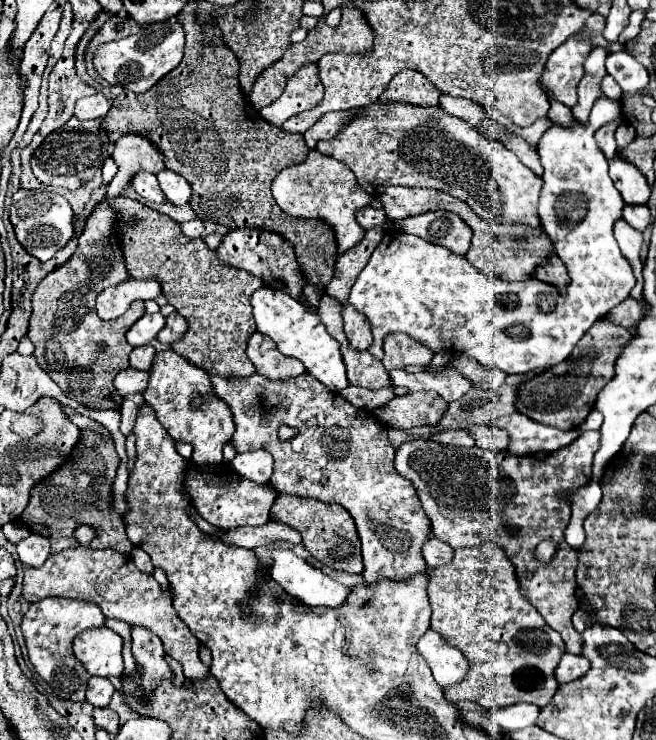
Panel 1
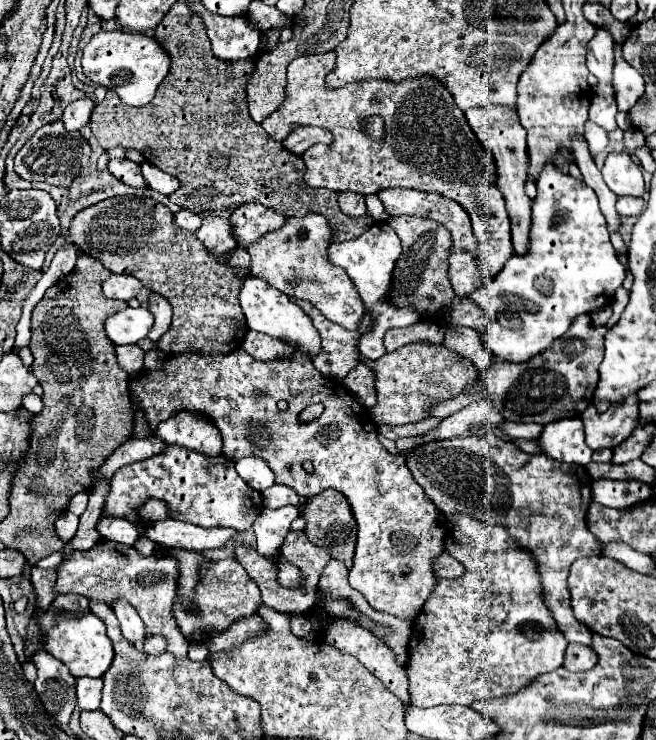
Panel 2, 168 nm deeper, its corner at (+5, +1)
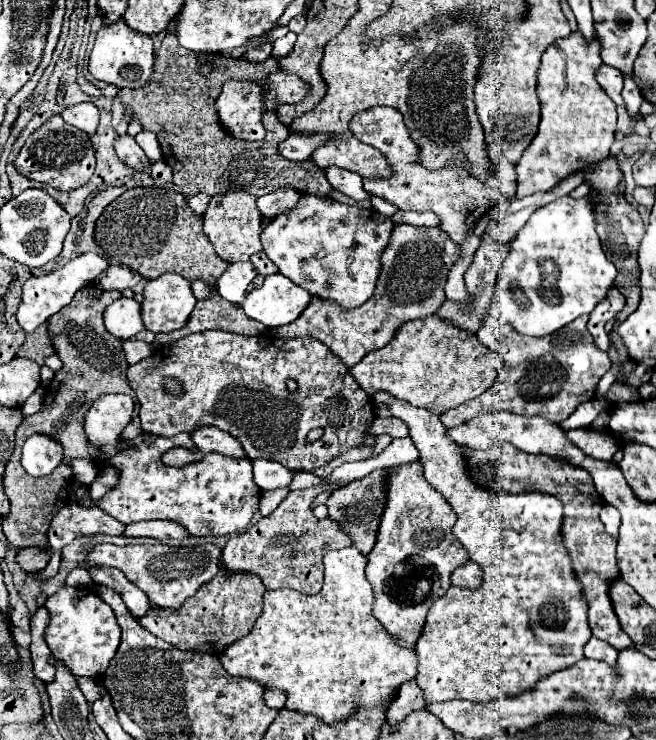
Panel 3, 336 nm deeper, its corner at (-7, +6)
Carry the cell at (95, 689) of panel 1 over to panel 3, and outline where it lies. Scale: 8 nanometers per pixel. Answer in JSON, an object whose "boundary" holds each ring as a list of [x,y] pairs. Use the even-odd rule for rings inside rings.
{"boundary":[[[76,677],[76,683],[78,683],[80,691],[84,693],[84,697],[86,697],[86,701],[88,701],[90,705],[100,697],[100,689],[102,689],[102,681],[100,681],[100,679]]]}

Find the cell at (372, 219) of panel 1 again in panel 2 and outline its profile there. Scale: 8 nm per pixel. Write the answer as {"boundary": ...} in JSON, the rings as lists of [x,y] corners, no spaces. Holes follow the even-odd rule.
{"boundary":[[[340,192],[340,194],[338,194],[338,204],[340,204],[340,210],[342,210],[344,214],[348,214],[350,218],[366,216],[364,196],[360,196],[360,194],[354,194],[354,192]]]}

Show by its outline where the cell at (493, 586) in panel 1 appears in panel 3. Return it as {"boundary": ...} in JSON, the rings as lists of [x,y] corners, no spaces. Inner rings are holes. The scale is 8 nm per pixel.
{"boundary":[[[382,391],[372,399],[376,403],[386,403],[392,415],[408,425],[410,437],[420,451],[424,477],[436,491],[446,497],[446,501],[458,515],[454,537],[466,547],[470,559],[484,571],[484,583],[480,589],[470,591],[452,587],[452,593],[440,597],[428,611],[424,631],[416,645],[416,683],[422,689],[426,703],[452,699],[490,703],[492,699],[502,695],[514,697],[528,689],[534,689],[536,681],[560,669],[568,669],[584,659],[582,649],[592,633],[588,627],[588,605],[584,601],[584,593],[580,593],[580,581],[576,581],[568,551],[564,549],[562,503],[546,493],[500,499],[502,493],[488,493],[486,489],[480,489],[472,481],[472,477],[468,477],[468,467],[464,465],[464,447],[448,437],[448,429],[442,425],[438,415],[428,413],[420,407],[412,407],[406,401],[394,399],[392,395]]]}

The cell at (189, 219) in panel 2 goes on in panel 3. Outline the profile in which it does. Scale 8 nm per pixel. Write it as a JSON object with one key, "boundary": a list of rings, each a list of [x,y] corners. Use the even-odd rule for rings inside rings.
{"boundary":[[[198,193],[198,195],[194,195],[194,197],[188,199],[188,205],[192,207],[194,213],[202,215],[206,211],[206,207],[208,207],[208,201],[210,201],[210,197],[206,193]]]}

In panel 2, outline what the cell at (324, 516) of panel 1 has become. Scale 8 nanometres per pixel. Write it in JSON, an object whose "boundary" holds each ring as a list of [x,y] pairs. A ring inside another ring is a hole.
{"boundary":[[[324,490],[322,494],[316,494],[312,498],[308,498],[302,506],[300,506],[300,518],[306,520],[306,536],[312,544],[326,548],[328,554],[334,560],[344,562],[346,568],[352,568],[352,558],[354,558],[354,544],[356,544],[356,522],[350,510],[350,504],[346,502],[346,498],[340,496],[340,492],[336,490]]]}

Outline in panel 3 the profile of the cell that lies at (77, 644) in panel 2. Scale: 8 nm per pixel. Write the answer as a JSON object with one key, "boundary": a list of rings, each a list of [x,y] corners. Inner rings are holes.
{"boundary":[[[64,585],[46,599],[44,607],[50,613],[50,623],[44,631],[44,639],[52,657],[68,667],[76,677],[102,677],[120,645],[120,627],[110,605],[100,601],[100,597],[96,597],[92,591]]]}

